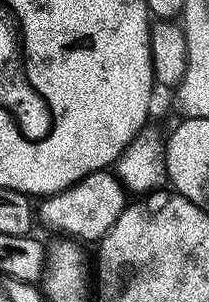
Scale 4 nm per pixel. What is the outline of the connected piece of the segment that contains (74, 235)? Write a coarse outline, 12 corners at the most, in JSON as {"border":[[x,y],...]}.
{"border":[[94,171],[38,204],[37,219],[70,240],[98,241],[128,192]]}

